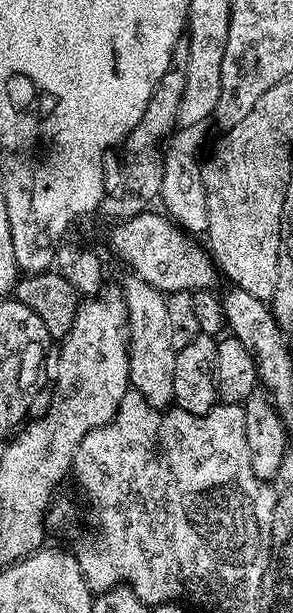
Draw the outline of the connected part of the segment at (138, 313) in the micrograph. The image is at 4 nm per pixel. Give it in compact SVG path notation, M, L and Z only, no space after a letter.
M129 276L129 281L122 288L124 305L128 309L128 362L130 375L128 380L135 392L143 395L148 404L158 410L165 410L173 404L174 395L174 359L176 351L170 347L170 327L166 324L166 297L150 287L150 283L139 277Z

